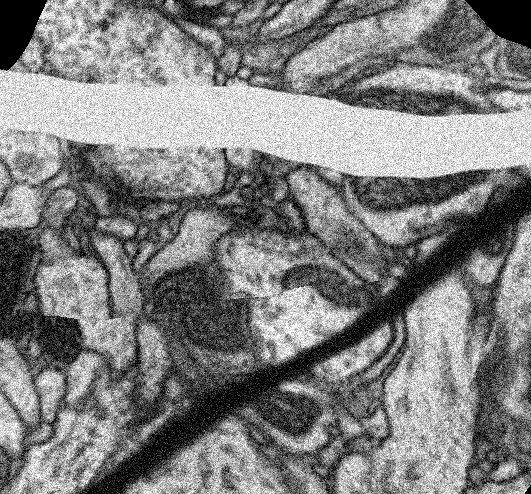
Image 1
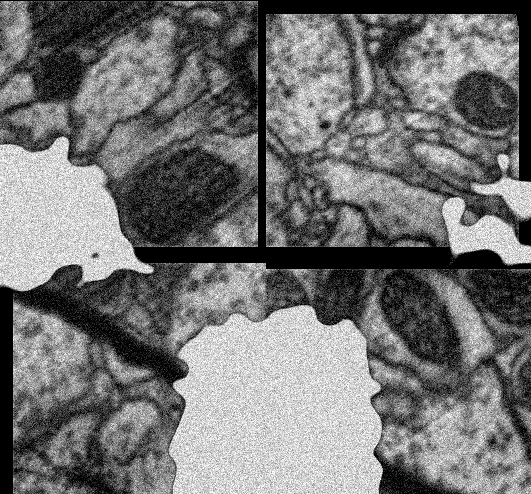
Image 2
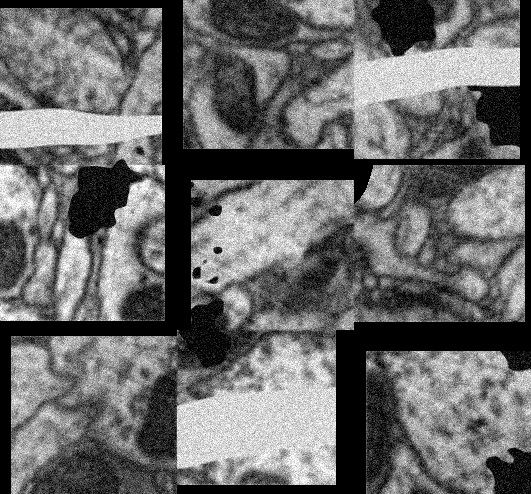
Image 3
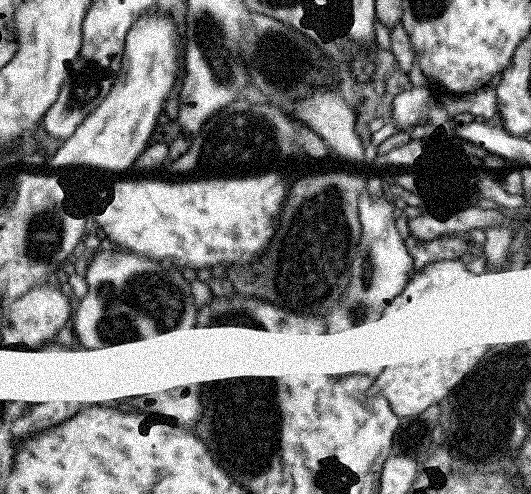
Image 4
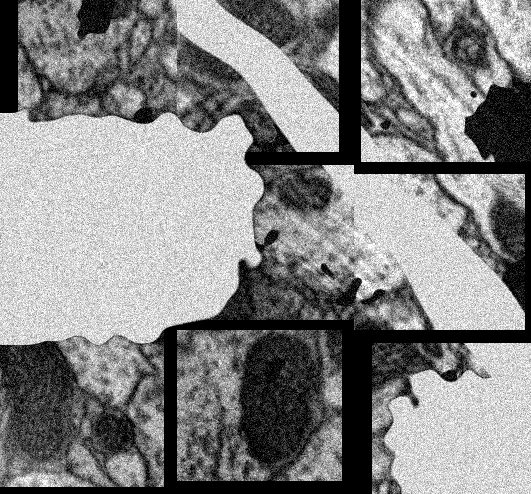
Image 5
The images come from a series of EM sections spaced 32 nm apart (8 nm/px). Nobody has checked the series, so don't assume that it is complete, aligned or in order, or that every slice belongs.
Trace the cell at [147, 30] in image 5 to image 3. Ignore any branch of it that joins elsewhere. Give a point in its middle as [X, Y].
[49, 206]

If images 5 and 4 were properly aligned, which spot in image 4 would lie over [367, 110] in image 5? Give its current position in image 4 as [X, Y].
[197, 147]

